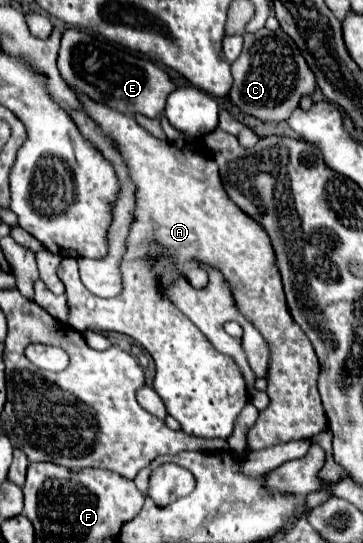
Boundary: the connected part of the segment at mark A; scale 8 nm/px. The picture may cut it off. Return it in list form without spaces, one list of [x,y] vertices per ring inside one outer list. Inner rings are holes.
[[[82,94],[82,104],[92,116],[96,124],[116,142],[120,148],[120,154],[124,156],[128,164],[128,172],[136,184],[136,220],[132,224],[130,236],[128,236],[128,250],[122,258],[122,276],[124,276],[124,290],[116,298],[98,298],[86,290],[79,274],[76,258],[64,257],[58,276],[66,286],[66,296],[70,302],[70,320],[68,324],[76,328],[78,332],[84,332],[88,328],[102,328],[102,330],[114,330],[132,336],[138,340],[154,358],[156,362],[156,378],[154,378],[154,390],[160,394],[160,398],[166,404],[166,410],[170,416],[174,416],[186,434],[202,436],[202,438],[228,438],[234,430],[234,422],[248,402],[248,392],[244,378],[236,366],[236,362],[220,352],[214,350],[208,338],[174,306],[168,298],[164,298],[158,290],[158,284],[166,286],[174,278],[178,278],[184,272],[184,264],[190,260],[202,260],[226,276],[226,280],[232,286],[236,306],[242,310],[242,314],[262,332],[270,346],[270,368],[268,368],[268,396],[270,404],[266,410],[260,412],[258,422],[248,432],[248,446],[250,450],[260,450],[266,446],[274,446],[276,442],[290,442],[290,440],[302,440],[302,438],[314,438],[322,430],[326,430],[326,414],[320,402],[320,394],[316,388],[320,364],[316,358],[316,352],[308,340],[308,336],[300,330],[300,326],[292,320],[286,296],[276,266],[276,256],[272,248],[272,240],[256,220],[248,218],[232,200],[228,200],[228,194],[224,192],[224,186],[220,184],[220,174],[216,168],[216,162],[204,154],[198,154],[190,148],[176,148],[170,142],[162,142],[154,138],[150,132],[140,128],[132,116],[120,114],[118,110],[112,110],[104,104],[96,104],[92,100],[86,100]]]

